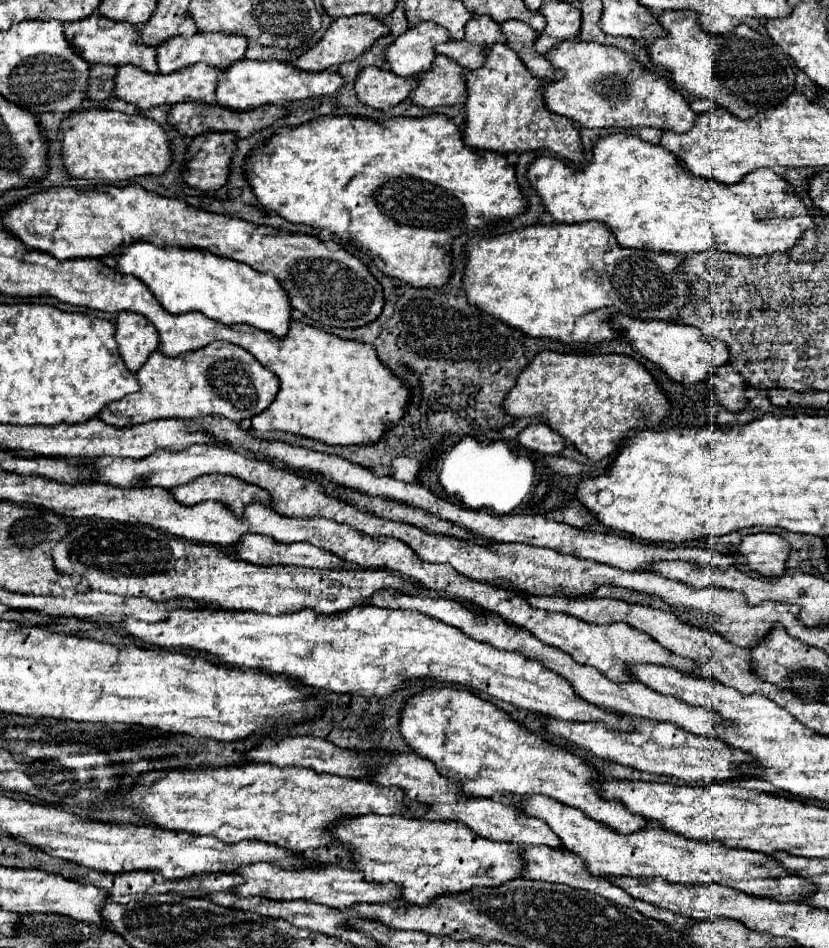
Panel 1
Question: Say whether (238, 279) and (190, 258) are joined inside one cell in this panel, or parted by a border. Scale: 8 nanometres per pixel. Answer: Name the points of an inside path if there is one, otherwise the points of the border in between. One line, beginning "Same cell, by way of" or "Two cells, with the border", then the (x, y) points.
Same cell, by way of (221, 273)

